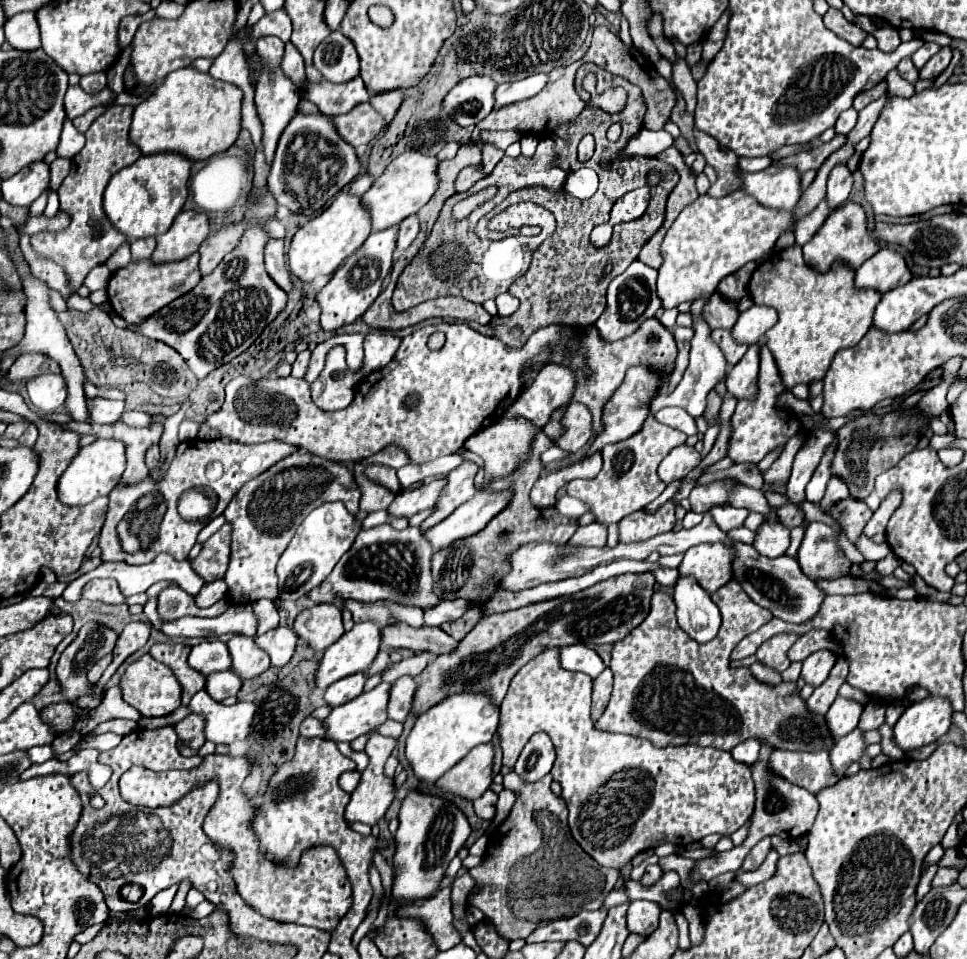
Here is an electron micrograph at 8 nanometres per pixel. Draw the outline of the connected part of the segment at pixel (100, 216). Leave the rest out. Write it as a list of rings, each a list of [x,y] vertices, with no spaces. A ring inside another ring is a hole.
[[[112,106],[106,114],[92,122],[86,132],[86,146],[72,158],[72,170],[58,190],[60,212],[66,212],[70,216],[68,228],[60,232],[38,232],[30,236],[30,244],[36,252],[44,254],[66,270],[69,286],[74,292],[82,286],[90,270],[103,264],[120,244],[126,242],[126,236],[108,220],[102,208],[102,194],[112,174],[140,158],[140,150],[128,138],[132,112],[132,106]]]

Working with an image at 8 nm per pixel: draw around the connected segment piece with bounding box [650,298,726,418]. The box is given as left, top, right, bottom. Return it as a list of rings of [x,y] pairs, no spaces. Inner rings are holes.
[[[696,298],[690,306],[690,314],[692,314],[692,330],[694,330],[694,336],[692,336],[692,350],[690,350],[690,364],[680,380],[680,384],[676,386],[676,390],[672,394],[660,393],[656,400],[651,404],[651,415],[654,415],[663,407],[680,407],[684,408],[692,418],[700,418],[706,410],[706,396],[708,392],[720,382],[722,376],[726,376],[726,360],[724,360],[724,354],[720,350],[720,346],[712,340],[712,328],[708,326],[708,322],[704,320],[702,316],[702,308],[708,304],[708,298]]]

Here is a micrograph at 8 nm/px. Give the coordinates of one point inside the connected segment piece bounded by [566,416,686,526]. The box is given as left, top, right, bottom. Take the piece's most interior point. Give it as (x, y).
(628, 481)

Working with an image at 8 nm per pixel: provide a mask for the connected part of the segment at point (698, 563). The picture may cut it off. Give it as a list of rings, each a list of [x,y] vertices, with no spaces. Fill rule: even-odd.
[[[724,542],[698,544],[686,550],[686,556],[678,570],[680,574],[696,576],[698,584],[712,594],[732,580],[734,558],[736,550]]]

